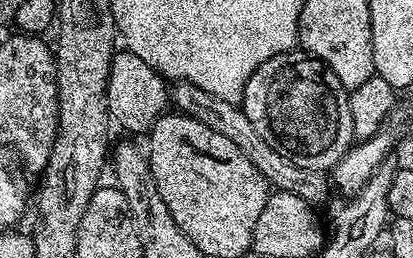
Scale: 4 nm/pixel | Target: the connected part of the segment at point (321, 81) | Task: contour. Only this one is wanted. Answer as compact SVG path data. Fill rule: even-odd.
M294 50L267 58L267 62L263 62L263 66L251 74L245 83L240 105L245 109L247 118L251 118L251 126L255 126L267 146L275 146L275 150L279 150L283 158L295 162L297 168L310 168L321 174L335 167L354 143L349 94L350 89L345 88L339 78L335 78L333 71L322 60L315 59L304 50Z

